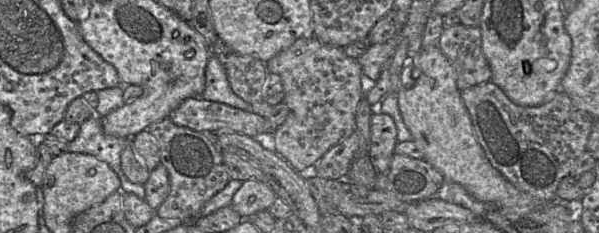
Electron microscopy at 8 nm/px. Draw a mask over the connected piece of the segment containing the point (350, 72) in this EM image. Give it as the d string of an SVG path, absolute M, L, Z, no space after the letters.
M315 36L299 38L292 45L277 53L266 62L267 71L278 74L284 87L283 101L289 108L288 116L271 136L273 150L285 159L296 171L316 165L336 144L356 131L356 112L364 97L362 67L358 59L345 54L344 48L322 43Z

